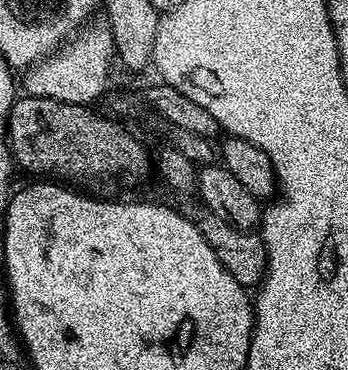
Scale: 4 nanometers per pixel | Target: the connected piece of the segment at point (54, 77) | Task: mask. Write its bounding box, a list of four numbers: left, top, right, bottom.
[23,30,114,105]

